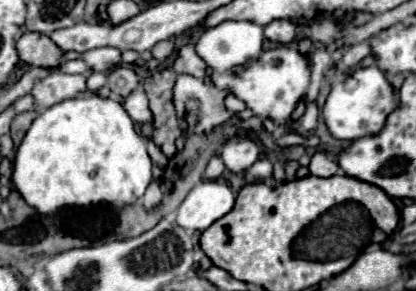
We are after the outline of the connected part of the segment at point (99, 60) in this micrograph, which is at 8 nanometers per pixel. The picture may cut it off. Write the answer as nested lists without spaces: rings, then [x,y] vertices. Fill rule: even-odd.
[[[104,46],[104,48],[88,50],[88,52],[80,54],[78,58],[82,58],[92,72],[110,72],[112,68],[116,68],[120,64],[120,50]]]

